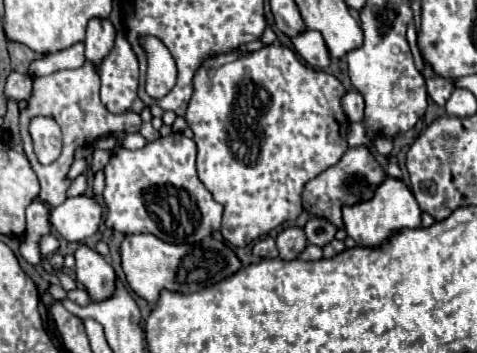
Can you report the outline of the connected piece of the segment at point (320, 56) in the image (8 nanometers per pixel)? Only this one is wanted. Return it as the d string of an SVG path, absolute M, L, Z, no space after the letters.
M305 29L301 35L291 37L291 43L293 43L295 51L297 51L311 67L319 67L319 69L329 67L331 57L329 57L329 51L327 51L325 41L321 39L321 33L319 33L319 31Z

